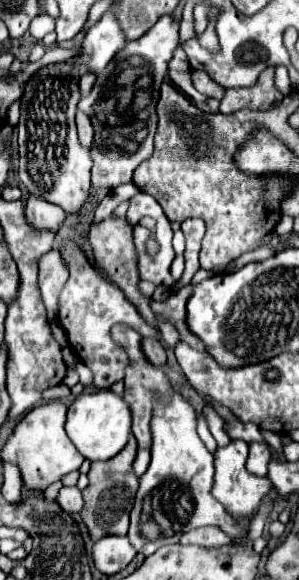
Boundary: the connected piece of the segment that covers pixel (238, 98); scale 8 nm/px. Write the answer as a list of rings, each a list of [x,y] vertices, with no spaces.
[[[268,67],[260,73],[260,79],[252,87],[236,87],[226,89],[224,99],[220,101],[222,113],[234,113],[238,109],[272,109],[276,103],[282,101],[282,93],[274,87],[274,69]]]

